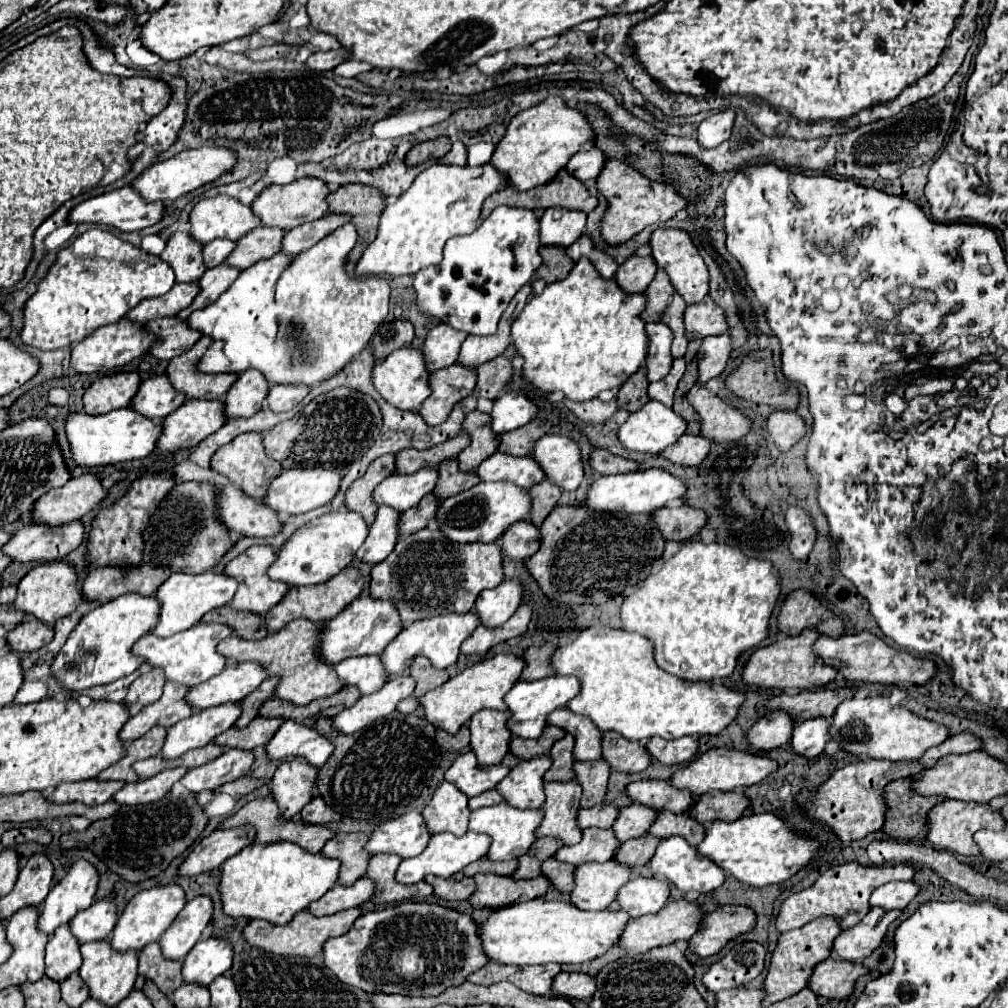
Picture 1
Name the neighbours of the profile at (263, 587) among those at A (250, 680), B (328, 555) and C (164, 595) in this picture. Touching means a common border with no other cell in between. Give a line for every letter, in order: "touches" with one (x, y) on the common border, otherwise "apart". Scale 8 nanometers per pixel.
A: apart
B: touches (276, 579)
C: touches (237, 584)

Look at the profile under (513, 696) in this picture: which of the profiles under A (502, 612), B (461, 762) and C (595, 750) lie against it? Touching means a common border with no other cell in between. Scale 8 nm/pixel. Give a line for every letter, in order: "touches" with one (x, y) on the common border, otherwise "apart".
A: apart
B: apart
C: touches (552, 712)

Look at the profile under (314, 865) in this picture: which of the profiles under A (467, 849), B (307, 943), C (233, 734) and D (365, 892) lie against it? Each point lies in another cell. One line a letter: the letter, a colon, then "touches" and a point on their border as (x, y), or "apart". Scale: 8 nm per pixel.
A: apart
B: touches (279, 923)
C: apart
D: touches (321, 896)

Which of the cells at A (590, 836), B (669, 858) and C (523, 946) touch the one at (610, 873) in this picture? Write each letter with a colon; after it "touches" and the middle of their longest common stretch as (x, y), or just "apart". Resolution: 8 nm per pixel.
A: touches (595, 861)
B: apart
C: touches (586, 909)

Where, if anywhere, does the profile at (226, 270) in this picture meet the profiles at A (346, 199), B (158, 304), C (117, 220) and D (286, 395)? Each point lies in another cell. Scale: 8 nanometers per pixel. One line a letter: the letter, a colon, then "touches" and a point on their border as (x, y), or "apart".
A: apart
B: touches (193, 298)
C: apart
D: apart

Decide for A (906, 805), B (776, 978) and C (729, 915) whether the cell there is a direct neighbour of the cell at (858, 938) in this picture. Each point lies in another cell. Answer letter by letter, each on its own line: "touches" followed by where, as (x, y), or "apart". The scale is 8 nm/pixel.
A: apart
B: touches (833, 942)
C: apart

